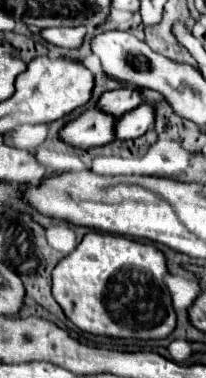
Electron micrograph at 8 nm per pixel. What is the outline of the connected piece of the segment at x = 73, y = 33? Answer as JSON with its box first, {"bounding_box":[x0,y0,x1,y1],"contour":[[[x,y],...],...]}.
{"bounding_box":[40,26,86,50],"contour":[[[78,26],[78,28],[44,28],[44,30],[40,30],[40,36],[54,46],[76,50],[84,42],[86,28],[84,26]]]}

